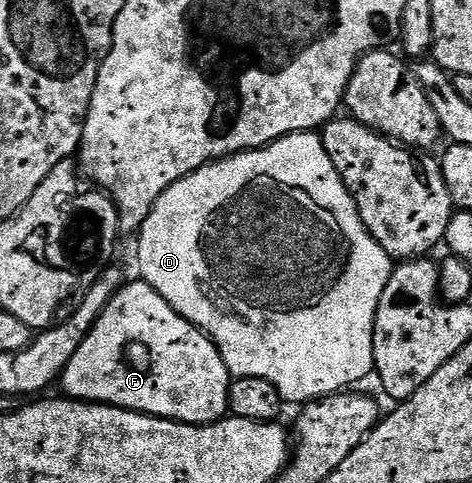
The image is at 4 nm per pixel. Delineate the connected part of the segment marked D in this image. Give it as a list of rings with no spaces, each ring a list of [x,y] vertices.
[[[297,131],[293,135],[284,135],[266,147],[256,147],[253,151],[240,151],[238,155],[228,155],[226,159],[217,159],[207,163],[201,169],[189,173],[181,181],[169,185],[153,205],[149,217],[137,232],[139,238],[139,271],[142,282],[153,285],[185,321],[199,327],[215,342],[215,348],[221,353],[225,365],[232,377],[261,377],[269,381],[281,393],[284,404],[299,403],[306,405],[317,399],[326,399],[329,395],[338,395],[354,388],[354,383],[362,381],[375,370],[373,361],[373,325],[377,313],[377,301],[389,285],[393,270],[390,255],[377,245],[377,241],[368,233],[361,221],[351,190],[341,181],[329,153],[325,153],[322,134],[315,131]]]

